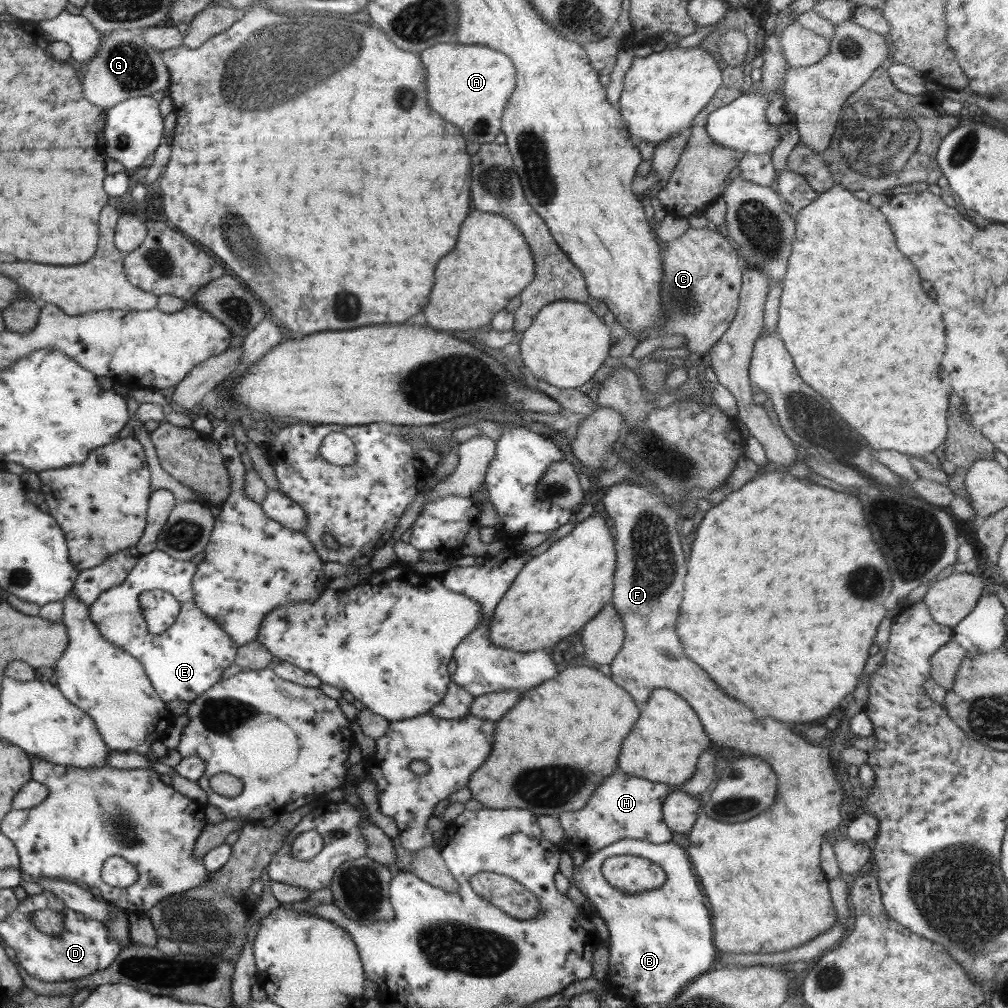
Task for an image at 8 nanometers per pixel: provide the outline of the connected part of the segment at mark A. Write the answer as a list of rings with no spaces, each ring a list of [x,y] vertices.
[[[436,44],[420,52],[428,72],[428,104],[444,120],[462,128],[466,140],[494,142],[500,118],[516,86],[515,69],[506,54],[470,44]]]

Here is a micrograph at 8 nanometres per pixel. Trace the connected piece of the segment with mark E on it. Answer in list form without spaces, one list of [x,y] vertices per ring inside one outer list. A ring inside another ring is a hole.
[[[155,549],[141,556],[139,562],[134,565],[123,584],[106,590],[89,606],[89,617],[98,627],[100,634],[108,642],[124,650],[124,652],[140,662],[140,665],[144,667],[147,676],[151,680],[156,694],[165,703],[170,702],[170,700],[186,700],[186,702],[191,703],[222,678],[222,672],[234,663],[238,651],[238,644],[231,639],[231,636],[196,606],[194,591],[192,591],[196,569],[196,565],[190,561],[172,558],[168,554]],[[152,590],[162,590],[172,594],[172,597],[181,606],[180,617],[174,621],[174,624],[168,630],[157,635],[151,635],[148,632],[147,622],[144,620],[139,603],[140,594]]]

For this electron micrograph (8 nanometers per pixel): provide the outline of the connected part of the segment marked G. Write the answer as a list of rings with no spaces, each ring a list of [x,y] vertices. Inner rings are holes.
[[[124,29],[102,35],[100,47],[82,77],[84,98],[104,110],[130,98],[152,97],[154,92],[162,92],[170,84],[169,71],[162,61],[162,52],[149,46],[140,31]]]

